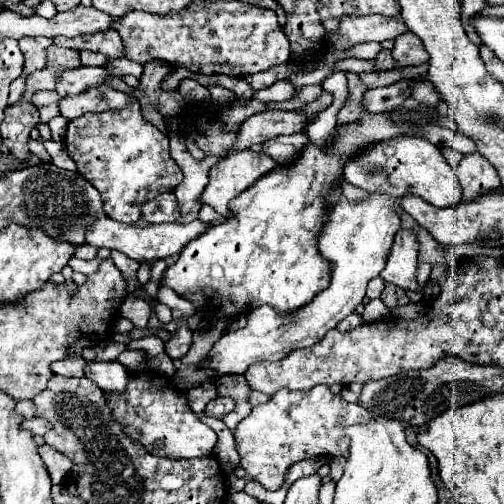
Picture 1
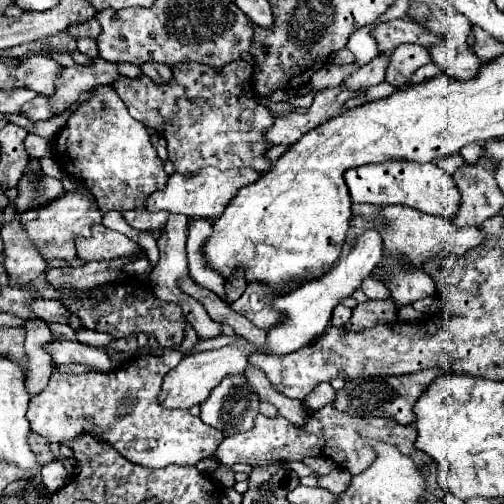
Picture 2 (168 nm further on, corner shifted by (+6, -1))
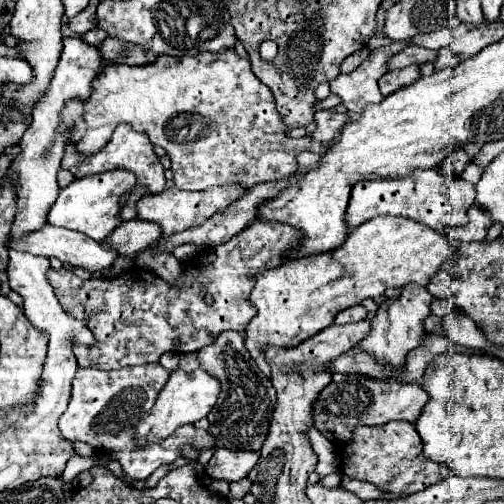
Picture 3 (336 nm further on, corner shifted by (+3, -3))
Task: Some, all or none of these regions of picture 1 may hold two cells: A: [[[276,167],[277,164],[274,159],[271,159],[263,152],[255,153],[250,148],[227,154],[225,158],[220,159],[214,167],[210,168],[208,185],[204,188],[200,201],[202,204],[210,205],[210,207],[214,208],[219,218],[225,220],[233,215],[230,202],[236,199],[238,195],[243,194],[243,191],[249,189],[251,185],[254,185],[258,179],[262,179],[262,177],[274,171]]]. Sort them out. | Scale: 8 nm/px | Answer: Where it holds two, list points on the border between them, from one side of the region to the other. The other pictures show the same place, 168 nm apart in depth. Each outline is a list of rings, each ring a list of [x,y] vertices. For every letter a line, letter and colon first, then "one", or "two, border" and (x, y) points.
A: one

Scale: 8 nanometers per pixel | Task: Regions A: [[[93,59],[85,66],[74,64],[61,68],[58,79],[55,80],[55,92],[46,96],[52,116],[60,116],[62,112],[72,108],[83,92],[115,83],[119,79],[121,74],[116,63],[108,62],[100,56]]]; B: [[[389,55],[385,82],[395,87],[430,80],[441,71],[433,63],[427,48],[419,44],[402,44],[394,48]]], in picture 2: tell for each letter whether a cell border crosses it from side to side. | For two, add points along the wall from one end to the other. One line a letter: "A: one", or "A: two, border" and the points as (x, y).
A: one
B: two, border (432, 62), (430, 61), (422, 65), (411, 76), (409, 82)

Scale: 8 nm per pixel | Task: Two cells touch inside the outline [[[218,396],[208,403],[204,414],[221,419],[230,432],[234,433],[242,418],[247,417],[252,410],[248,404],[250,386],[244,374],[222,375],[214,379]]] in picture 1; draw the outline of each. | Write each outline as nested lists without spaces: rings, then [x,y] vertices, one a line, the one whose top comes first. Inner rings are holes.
[[[244,374],[222,375],[214,379],[214,384],[218,390],[218,396],[230,397],[235,401],[235,409],[221,420],[230,429],[230,432],[234,433],[240,420],[247,417],[252,410],[252,406],[248,404],[250,386]]]
[[[217,396],[210,403],[208,403],[203,411],[204,414],[212,417],[221,419],[226,414],[230,414],[230,411],[235,409],[235,401],[230,397]]]

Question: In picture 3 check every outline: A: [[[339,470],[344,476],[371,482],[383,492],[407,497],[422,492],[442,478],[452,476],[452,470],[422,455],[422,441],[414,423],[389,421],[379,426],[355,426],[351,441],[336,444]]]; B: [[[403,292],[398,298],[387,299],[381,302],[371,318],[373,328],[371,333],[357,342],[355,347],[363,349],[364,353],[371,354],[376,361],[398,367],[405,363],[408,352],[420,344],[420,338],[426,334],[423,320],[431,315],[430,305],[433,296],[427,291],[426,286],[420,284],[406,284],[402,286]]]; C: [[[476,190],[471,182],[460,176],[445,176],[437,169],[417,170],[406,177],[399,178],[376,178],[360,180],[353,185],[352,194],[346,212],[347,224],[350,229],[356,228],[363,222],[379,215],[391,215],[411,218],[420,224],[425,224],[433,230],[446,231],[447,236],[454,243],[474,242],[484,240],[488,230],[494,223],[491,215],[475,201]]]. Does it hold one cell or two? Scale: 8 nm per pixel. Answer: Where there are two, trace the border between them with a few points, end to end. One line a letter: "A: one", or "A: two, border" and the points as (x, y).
A: one
B: one
C: two, border (475, 201), (466, 210), (466, 223), (449, 226), (445, 230)

